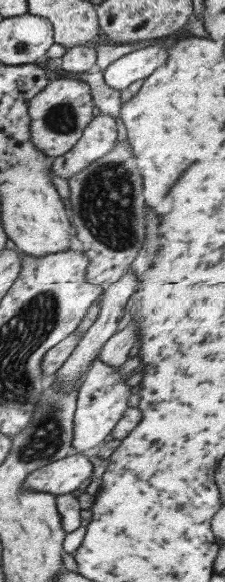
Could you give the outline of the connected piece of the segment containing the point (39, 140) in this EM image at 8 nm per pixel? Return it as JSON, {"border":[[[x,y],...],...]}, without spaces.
{"border":[[[53,78],[29,103],[31,140],[46,155],[60,159],[70,151],[94,117],[95,102],[86,79]]]}

